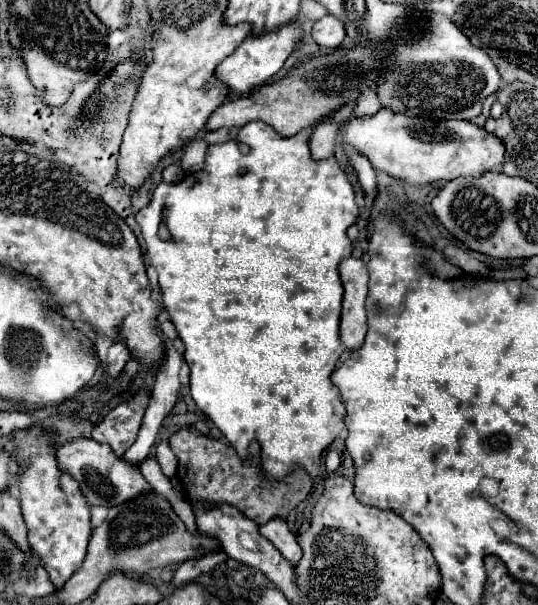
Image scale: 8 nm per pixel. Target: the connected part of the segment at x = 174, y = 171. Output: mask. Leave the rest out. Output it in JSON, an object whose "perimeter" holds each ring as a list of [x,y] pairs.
{"perimeter":[[[169,165],[163,169],[163,181],[167,183],[177,183],[185,177],[185,171],[181,169],[181,165]]]}

